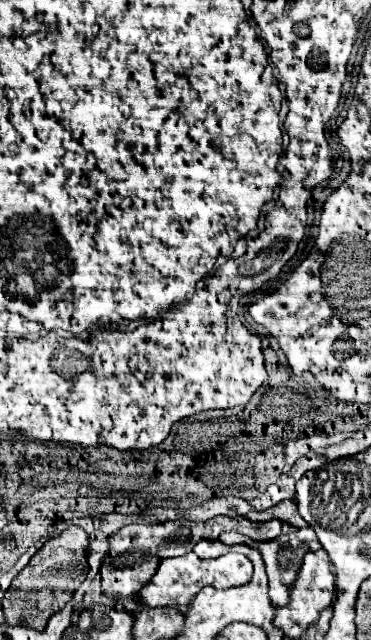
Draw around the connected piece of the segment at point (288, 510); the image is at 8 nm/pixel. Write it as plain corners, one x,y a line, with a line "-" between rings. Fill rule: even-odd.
283,500
283,502
275,504
269,510
263,510
263,512
247,512
245,518
251,520
251,522
267,522
267,520
277,518
277,520
289,524
289,526
295,526
295,528
305,528
307,526
307,522
297,512
295,500

